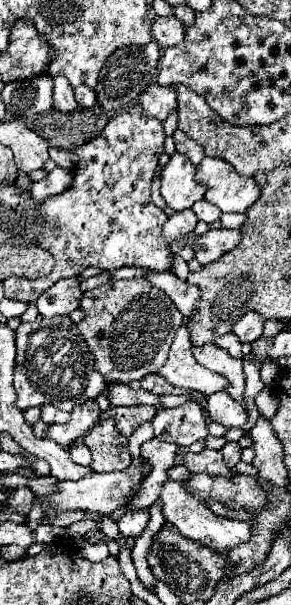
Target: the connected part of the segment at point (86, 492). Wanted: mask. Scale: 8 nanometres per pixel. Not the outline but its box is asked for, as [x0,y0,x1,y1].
[33,466,143,514]

